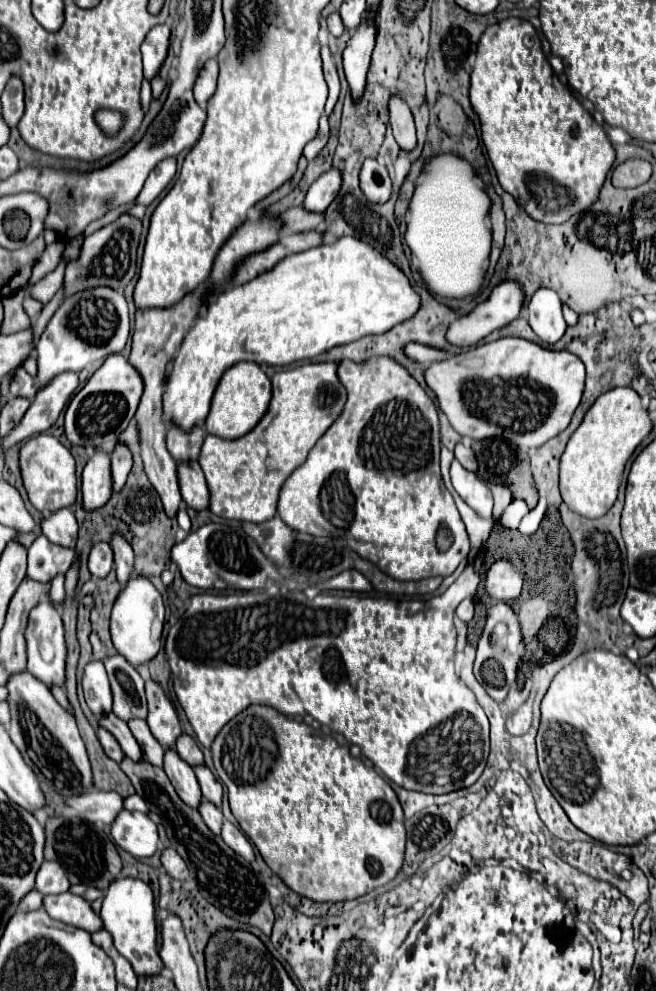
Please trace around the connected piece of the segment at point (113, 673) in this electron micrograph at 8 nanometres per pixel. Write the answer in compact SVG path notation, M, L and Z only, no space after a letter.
M107 657L105 669L111 681L115 705L113 713L125 723L131 719L147 719L147 699L145 699L145 681L135 667L127 665L123 657Z

